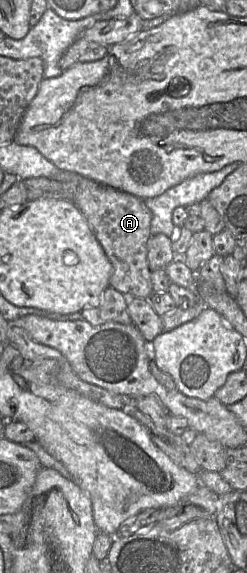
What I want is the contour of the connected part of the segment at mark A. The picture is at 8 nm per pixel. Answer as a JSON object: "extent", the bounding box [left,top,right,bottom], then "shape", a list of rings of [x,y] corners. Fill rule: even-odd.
{"extent":[72,177,153,299],"shape":[[[82,177],[76,185],[76,196],[72,203],[88,221],[112,264],[110,286],[122,294],[148,299],[153,293],[151,271],[147,262],[151,213],[144,201],[133,194]]]}

